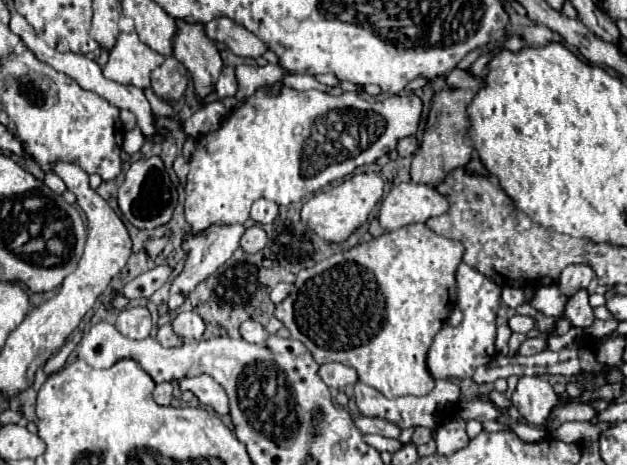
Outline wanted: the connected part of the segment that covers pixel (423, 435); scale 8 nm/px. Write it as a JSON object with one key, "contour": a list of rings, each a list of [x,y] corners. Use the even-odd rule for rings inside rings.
{"contour":[[[415,428],[415,432],[413,432],[409,444],[415,444],[415,446],[427,444],[431,438],[433,438],[433,430],[427,430],[427,428]]]}

